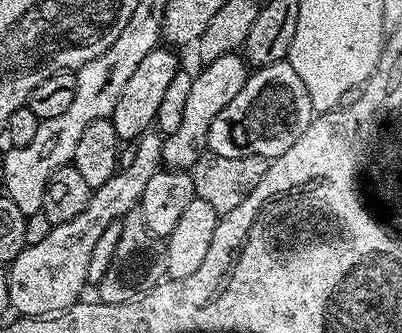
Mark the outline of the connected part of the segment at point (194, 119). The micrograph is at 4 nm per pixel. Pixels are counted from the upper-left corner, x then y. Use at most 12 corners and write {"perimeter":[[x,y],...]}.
{"perimeter":[[244,55],[208,61],[179,127],[162,139],[166,168],[193,169],[211,122],[251,75]]}

